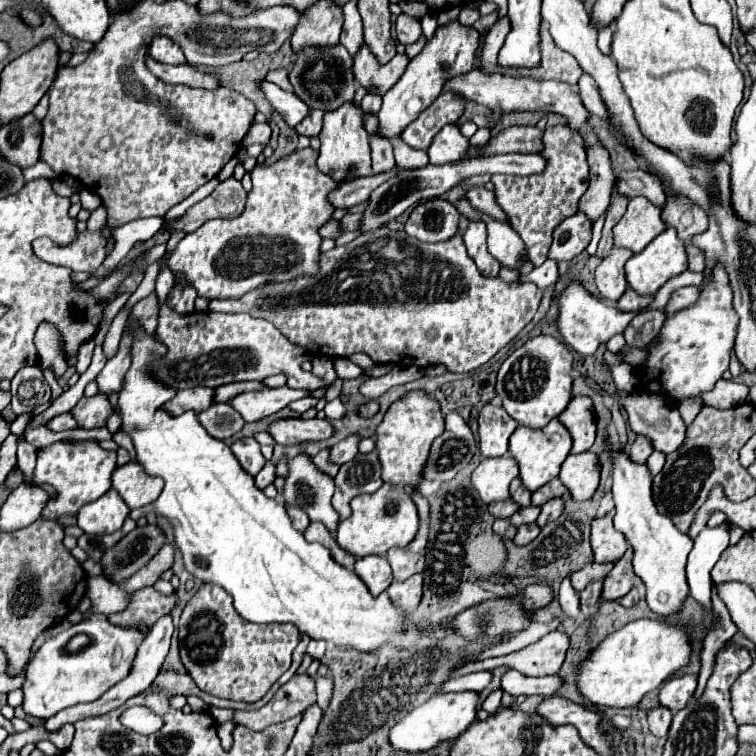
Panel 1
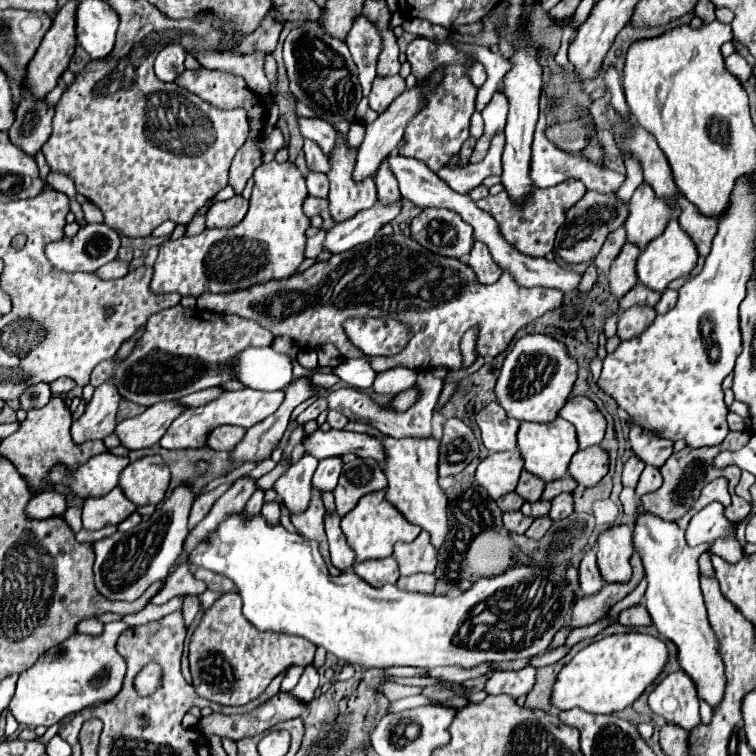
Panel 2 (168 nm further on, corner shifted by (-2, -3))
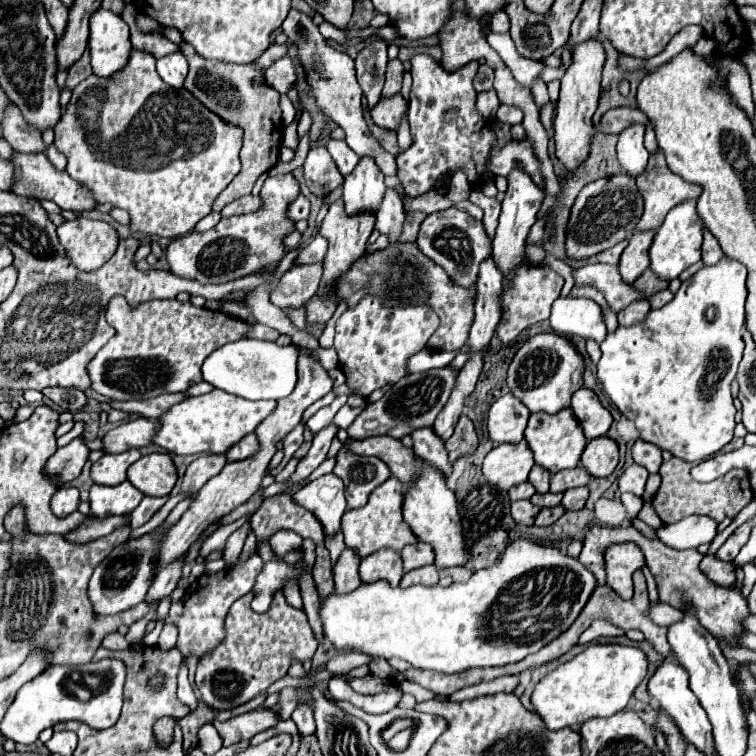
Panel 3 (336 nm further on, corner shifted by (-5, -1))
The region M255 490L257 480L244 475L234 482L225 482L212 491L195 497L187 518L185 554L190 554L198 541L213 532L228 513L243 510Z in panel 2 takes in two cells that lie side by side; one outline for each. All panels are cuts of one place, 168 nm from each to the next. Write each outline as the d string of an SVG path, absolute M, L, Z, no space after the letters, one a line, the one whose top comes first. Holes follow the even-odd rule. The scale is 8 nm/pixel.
M241 476L234 482L227 492L213 504L207 516L188 533L184 543L185 554L190 554L198 541L213 532L213 529L217 528L218 523L225 519L228 513L243 510L253 492L257 490L257 480L251 476Z
M225 482L219 485L217 488L212 491L206 492L199 497L195 497L191 510L189 512L189 517L187 518L187 531L190 533L195 526L209 513L209 510L212 508L213 504L223 496L225 492L234 484L235 482Z

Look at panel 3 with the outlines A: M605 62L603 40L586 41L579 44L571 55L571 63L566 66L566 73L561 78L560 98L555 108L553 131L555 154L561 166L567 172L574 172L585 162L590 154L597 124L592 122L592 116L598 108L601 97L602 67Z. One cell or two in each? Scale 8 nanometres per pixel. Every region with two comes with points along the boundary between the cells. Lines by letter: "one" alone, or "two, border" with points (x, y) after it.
A: one

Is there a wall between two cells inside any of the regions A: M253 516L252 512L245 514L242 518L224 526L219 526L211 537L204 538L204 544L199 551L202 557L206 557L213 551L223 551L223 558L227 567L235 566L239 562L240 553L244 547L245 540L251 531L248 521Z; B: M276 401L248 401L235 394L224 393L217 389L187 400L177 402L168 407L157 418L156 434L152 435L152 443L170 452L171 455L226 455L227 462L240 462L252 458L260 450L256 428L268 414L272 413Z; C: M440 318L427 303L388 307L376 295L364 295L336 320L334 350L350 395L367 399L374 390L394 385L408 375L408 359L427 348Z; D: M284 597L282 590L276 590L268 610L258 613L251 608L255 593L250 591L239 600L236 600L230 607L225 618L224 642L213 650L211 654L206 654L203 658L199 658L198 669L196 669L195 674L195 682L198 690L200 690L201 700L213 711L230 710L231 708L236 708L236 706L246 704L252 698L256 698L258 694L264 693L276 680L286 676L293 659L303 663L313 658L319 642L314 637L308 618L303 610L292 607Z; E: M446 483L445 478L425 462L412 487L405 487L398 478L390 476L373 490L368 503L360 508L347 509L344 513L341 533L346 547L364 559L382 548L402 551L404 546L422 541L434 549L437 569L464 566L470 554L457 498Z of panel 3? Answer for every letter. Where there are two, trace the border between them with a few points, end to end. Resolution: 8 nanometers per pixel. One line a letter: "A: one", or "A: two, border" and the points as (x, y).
A: two, border (247, 522), (237, 528), (226, 539), (222, 547), (223, 550)
B: two, border (254, 433), (248, 433), (224, 453)
C: one
D: one
E: two, border (405, 487), (402, 517), (408, 529), (418, 541)

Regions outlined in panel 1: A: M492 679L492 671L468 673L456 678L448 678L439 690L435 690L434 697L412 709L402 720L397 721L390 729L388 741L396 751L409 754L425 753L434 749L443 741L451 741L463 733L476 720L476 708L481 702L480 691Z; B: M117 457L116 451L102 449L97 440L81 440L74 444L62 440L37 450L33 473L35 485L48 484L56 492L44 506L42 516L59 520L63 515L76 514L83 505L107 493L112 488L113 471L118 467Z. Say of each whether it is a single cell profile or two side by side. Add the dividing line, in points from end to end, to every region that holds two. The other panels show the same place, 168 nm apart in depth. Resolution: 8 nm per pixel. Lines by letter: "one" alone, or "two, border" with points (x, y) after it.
A: two, border (477, 692), (465, 690), (435, 694)
B: one

